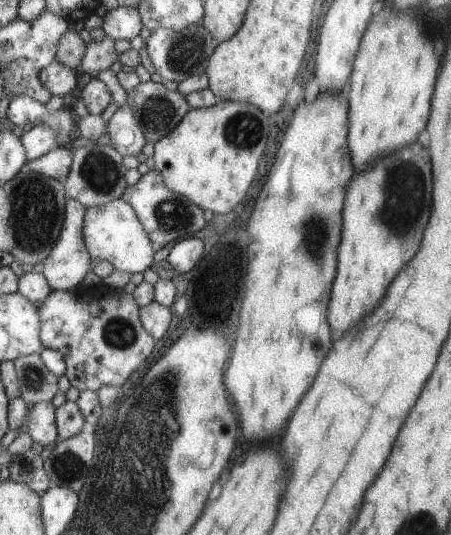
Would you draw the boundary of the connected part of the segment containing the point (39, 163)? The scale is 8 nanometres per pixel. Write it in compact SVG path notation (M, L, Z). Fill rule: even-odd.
M58 145L58 147L45 153L42 157L33 159L32 161L28 160L24 166L29 170L65 182L69 177L73 164L73 156L69 150L69 146Z

